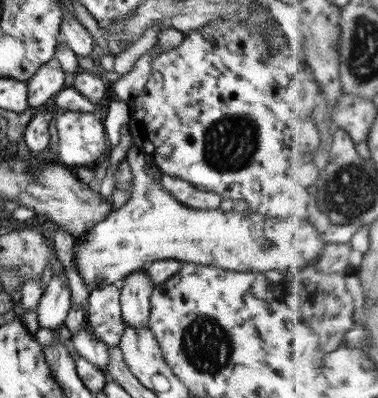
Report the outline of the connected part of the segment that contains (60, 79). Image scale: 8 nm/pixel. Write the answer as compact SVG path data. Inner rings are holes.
M54 57L42 63L25 81L29 109L38 110L45 107L45 103L55 97L67 83L67 75Z

